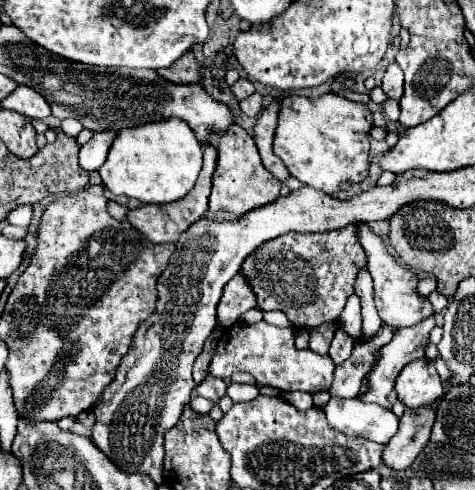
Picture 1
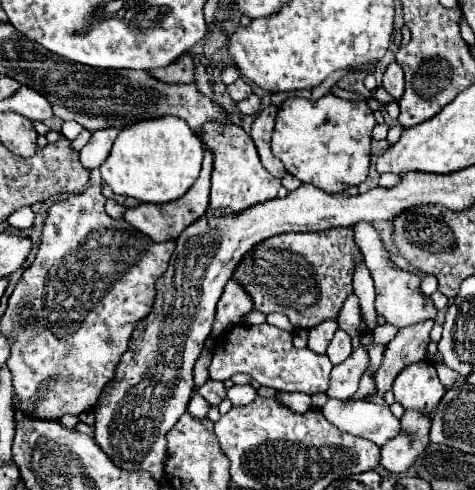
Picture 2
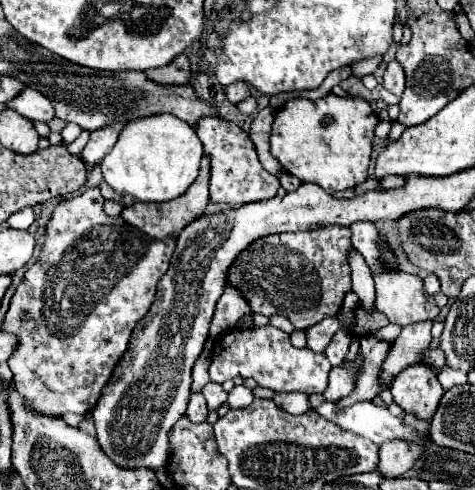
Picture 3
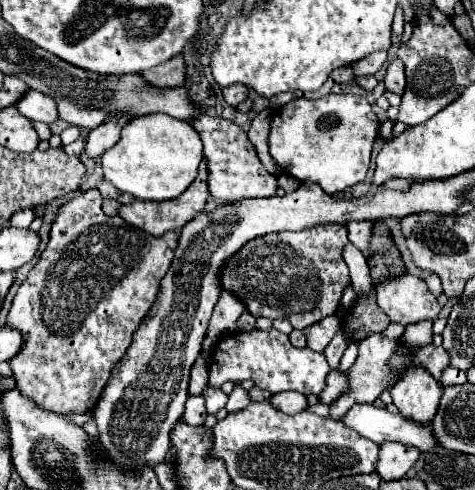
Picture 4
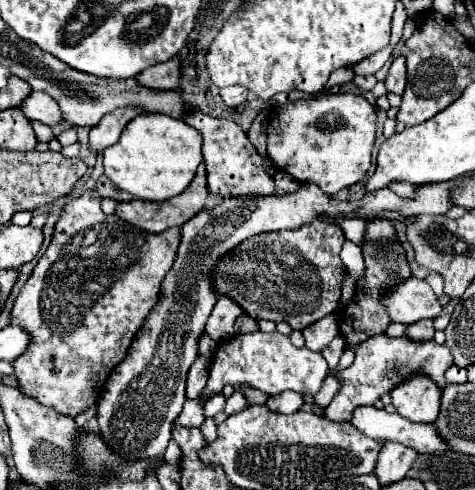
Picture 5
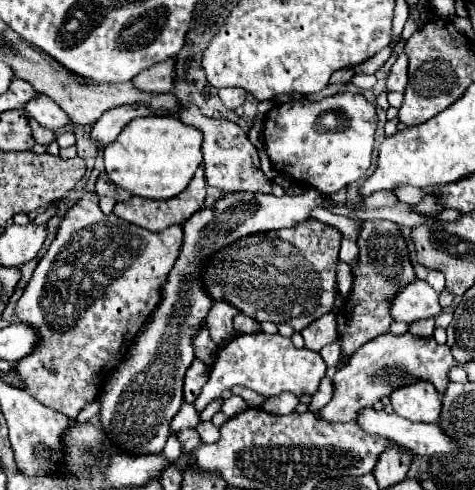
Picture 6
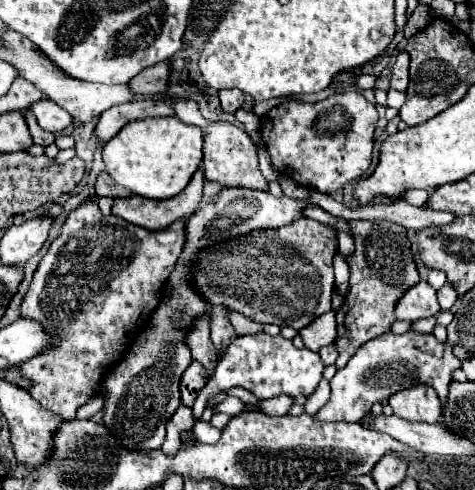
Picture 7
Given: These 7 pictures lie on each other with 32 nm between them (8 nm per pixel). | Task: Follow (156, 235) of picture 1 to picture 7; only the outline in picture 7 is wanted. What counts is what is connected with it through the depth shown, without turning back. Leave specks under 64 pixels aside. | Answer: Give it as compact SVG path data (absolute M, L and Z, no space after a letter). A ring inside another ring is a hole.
M198 170L180 194L168 200L148 200L144 196L132 194L128 198L114 200L112 214L148 230L164 230L172 222L188 218L200 206L202 184L204 174L202 170Z

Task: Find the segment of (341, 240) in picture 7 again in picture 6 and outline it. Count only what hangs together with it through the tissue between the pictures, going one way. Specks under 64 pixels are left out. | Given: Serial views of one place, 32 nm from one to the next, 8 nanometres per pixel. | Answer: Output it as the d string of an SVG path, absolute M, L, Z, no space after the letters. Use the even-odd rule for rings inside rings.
M342 236L342 242L340 242L340 260L350 264L352 268L356 266L356 260L358 260L358 246L354 240L348 240L346 236Z

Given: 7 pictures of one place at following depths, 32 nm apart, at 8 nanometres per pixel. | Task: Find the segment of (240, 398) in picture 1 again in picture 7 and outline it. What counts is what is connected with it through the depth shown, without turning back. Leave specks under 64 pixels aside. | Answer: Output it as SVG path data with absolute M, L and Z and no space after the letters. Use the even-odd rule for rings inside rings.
M226 398L226 400L222 400L222 402L216 406L214 414L224 412L224 414L230 414L230 416L236 416L240 410L244 410L244 402L242 402L242 400L238 400L238 398Z

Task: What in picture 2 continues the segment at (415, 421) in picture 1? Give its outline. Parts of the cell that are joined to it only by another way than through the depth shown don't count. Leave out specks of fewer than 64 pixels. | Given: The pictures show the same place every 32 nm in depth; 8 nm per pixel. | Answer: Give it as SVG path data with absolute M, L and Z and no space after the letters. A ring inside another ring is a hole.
M406 410L400 418L404 434L392 438L388 444L380 450L380 466L390 474L402 474L406 472L416 458L424 452L424 448L430 444L428 432L430 432L430 416L422 416L420 412Z

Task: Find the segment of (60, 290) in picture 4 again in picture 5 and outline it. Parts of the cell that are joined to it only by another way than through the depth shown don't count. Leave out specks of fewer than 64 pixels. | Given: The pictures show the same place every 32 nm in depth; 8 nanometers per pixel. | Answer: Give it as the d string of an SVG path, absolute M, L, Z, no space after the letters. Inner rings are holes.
M88 190L80 198L68 202L56 224L48 250L36 264L28 282L22 286L12 310L12 322L18 322L32 334L28 352L12 364L22 392L72 418L96 404L108 372L124 360L128 344L132 344L132 336L136 336L140 324L158 302L160 284L174 264L180 236L180 228L150 234L128 224L116 214L106 216L100 208L100 196L96 190Z

